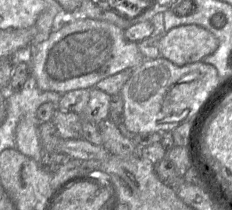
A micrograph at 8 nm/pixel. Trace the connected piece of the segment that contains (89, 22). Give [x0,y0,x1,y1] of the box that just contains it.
[30,17,145,94]

